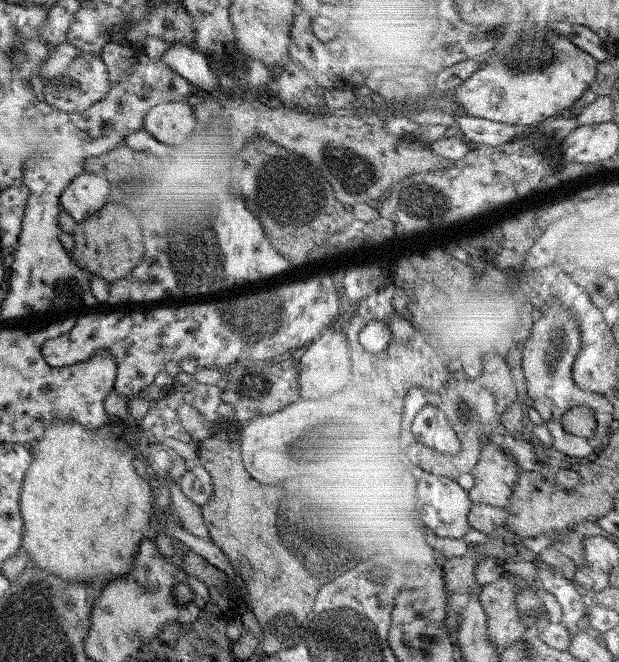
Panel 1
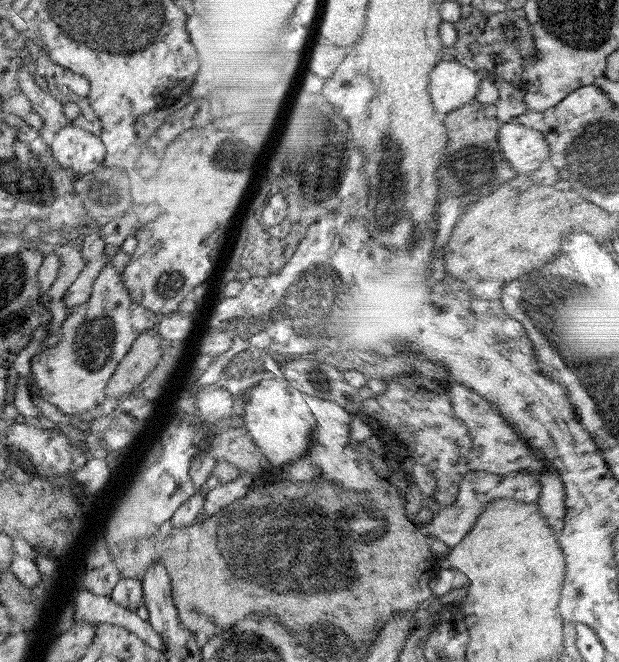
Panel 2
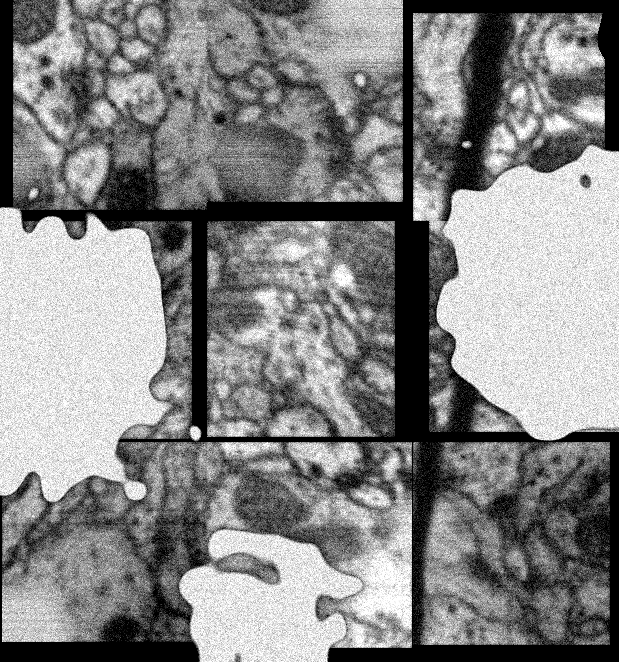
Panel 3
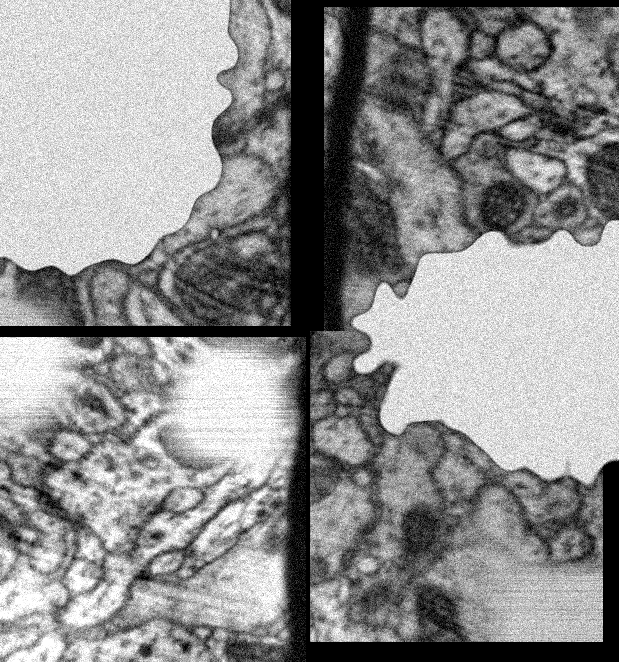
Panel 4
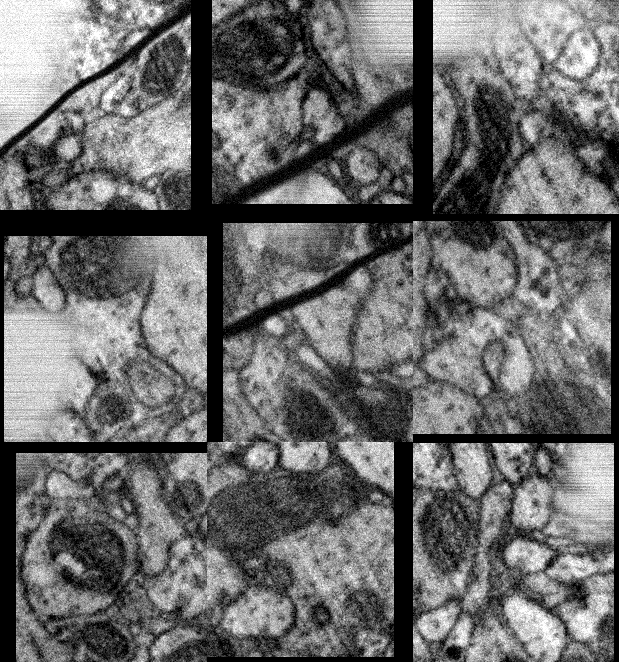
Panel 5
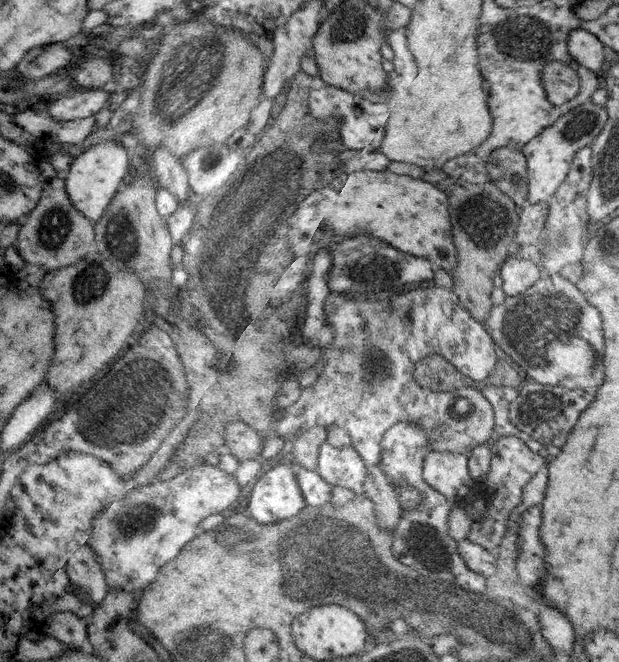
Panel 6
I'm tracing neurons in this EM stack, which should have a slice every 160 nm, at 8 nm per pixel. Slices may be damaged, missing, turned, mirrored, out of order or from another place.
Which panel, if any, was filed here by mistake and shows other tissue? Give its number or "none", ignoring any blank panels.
none

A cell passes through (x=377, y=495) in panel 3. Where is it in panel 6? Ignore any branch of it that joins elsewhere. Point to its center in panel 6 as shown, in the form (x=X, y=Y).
(x=316, y=491)

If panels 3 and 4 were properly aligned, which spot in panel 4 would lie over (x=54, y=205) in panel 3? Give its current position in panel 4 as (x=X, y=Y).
(x=581, y=190)

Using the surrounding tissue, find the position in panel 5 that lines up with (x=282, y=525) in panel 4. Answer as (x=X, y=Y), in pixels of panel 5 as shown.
(x=225, y=506)

